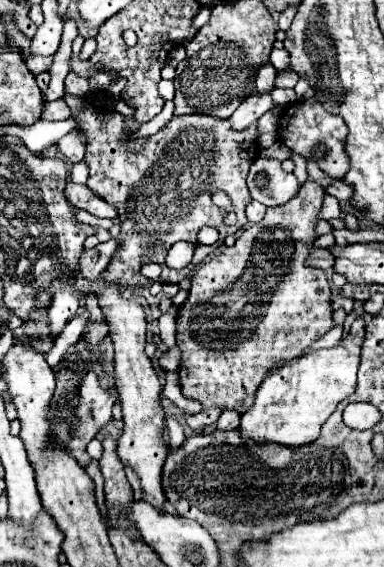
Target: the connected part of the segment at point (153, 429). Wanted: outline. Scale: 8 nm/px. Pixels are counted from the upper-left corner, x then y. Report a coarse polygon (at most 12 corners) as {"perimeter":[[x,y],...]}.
{"perimeter":[[119,283],[95,293],[115,347],[117,455],[163,513],[161,383],[145,311]]}

